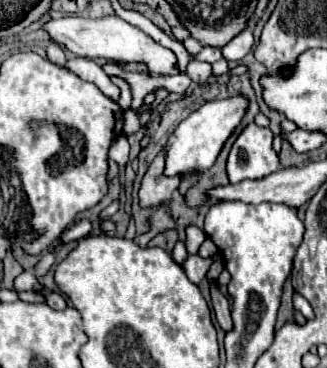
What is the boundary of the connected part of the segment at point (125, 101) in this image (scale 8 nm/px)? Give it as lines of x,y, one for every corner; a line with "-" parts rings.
111,77
111,79
113,79
113,83
121,89
121,97
119,97
121,109
123,109
123,111
129,109
129,107
131,107
131,89
129,89
129,85
127,85
123,79
119,79
119,77

